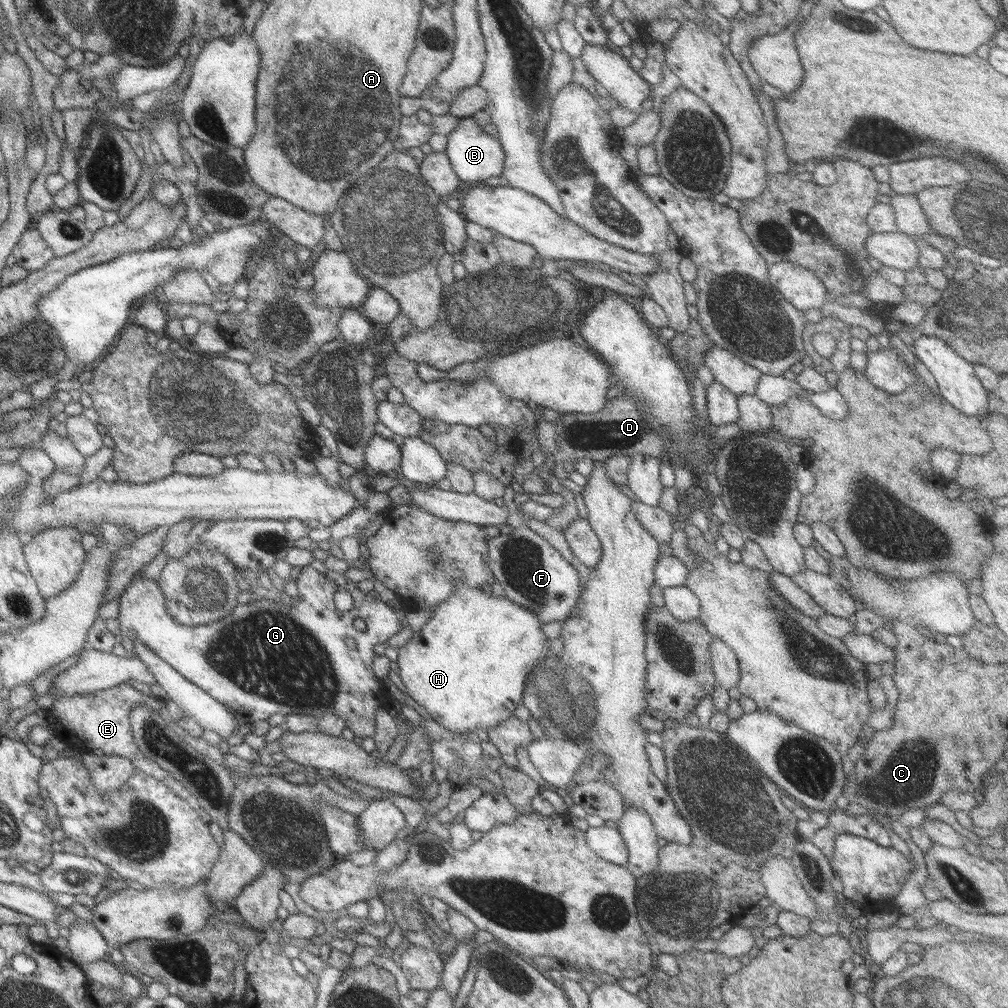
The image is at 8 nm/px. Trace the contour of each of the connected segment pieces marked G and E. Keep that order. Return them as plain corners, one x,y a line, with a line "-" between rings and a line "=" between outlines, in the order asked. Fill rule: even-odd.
311,565
301,568
296,584
300,599
294,599
294,607
260,596
246,605
237,604
230,614
216,622
188,626
178,624
170,616
160,585
138,571
118,598
120,638
126,636
141,642
176,672
192,681
198,688
204,689
204,692
210,694
217,702
236,712
244,721
253,724
276,714
306,714
314,718
334,714
344,720
346,728
352,730
356,737
372,738
376,730
376,711
388,702
388,696
382,690
384,686
381,680
372,672
372,660
375,657
373,650
376,644
387,644
388,639
400,630
401,622
396,615
397,611
378,598
374,599
374,592
366,593
360,590
351,580
347,581
346,590
353,598
352,609
339,611
333,598
341,589
340,586
-
358,617
366,622
364,631
358,631
354,627
354,619
-
348,638
356,641
356,649
348,647
=
126,683
94,692
94,694
64,696
64,694
56,694
56,689
52,687
49,693
54,698
54,704
47,711
48,727
53,732
53,737
59,738
68,749
72,749
80,756
93,750
102,750
104,755
126,758
132,762
132,766
137,771
144,772
146,776
167,784
168,788
175,792
175,796
185,800
196,812
202,812
198,799
191,792
188,792
183,784
176,781
170,773
160,768
154,760
146,757
135,744
130,727
130,712
138,706
146,706
150,710
160,710
161,706
153,697
144,696

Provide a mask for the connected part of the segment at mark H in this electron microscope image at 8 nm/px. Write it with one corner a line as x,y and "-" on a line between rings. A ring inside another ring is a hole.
453,580
455,591
438,606
434,608
434,616
432,616
423,626
420,631
415,632
405,645
398,648
398,674
406,688
406,694
422,706
424,710
432,717
433,721
442,725
449,731
450,735
467,735
474,733
476,729
481,728
484,731
494,729
496,726
506,721
515,708
521,704
524,688
526,688
526,679
532,667
535,667
539,660
547,655
549,646
549,638
542,632
542,622
536,614
530,612
527,608
522,608
518,604
514,604
506,597
494,597
487,595
480,588
470,588
465,586
461,580

